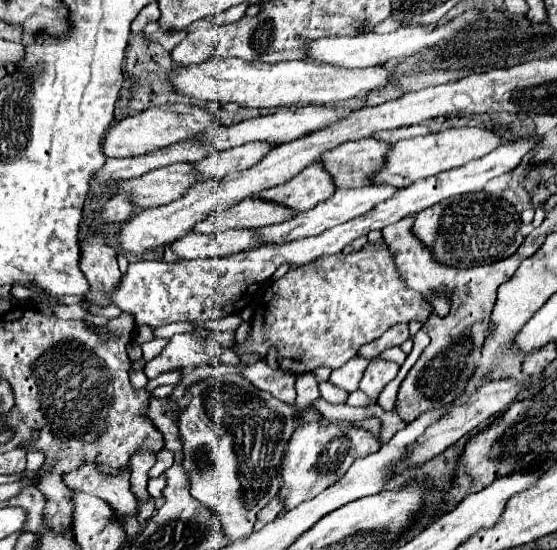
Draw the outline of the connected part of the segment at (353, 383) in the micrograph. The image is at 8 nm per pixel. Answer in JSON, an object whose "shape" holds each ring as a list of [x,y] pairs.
{"shape":[[[355,356],[355,358],[351,358],[347,364],[343,364],[341,368],[333,370],[329,382],[331,382],[333,386],[337,386],[337,388],[343,388],[343,390],[347,390],[347,392],[353,392],[353,390],[359,388],[359,380],[361,380],[367,364],[369,364],[367,358]]]}

